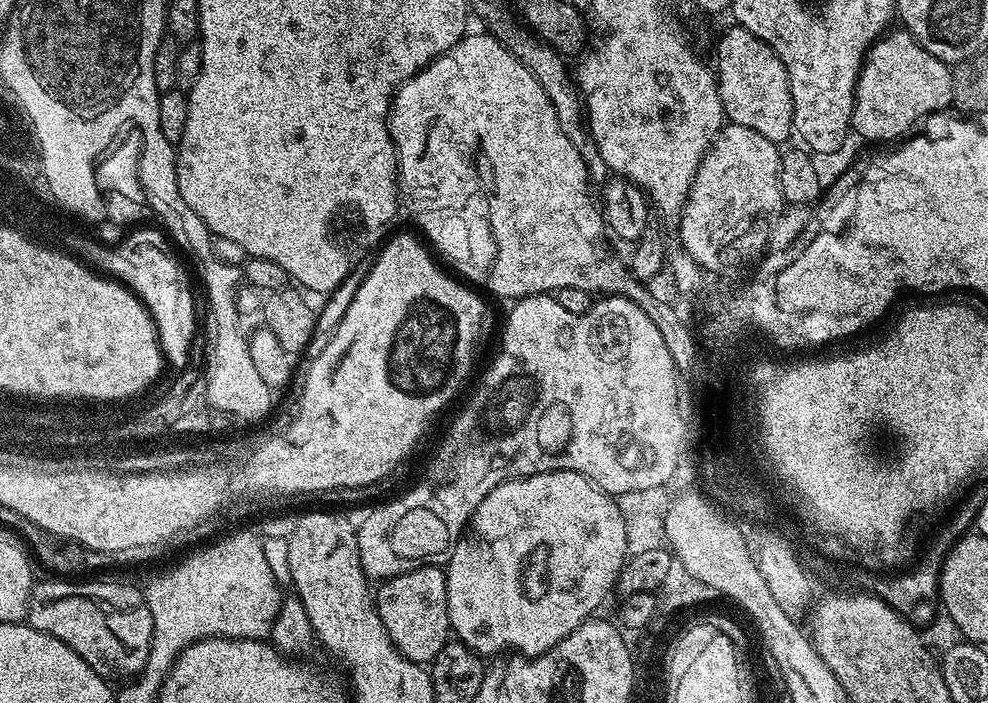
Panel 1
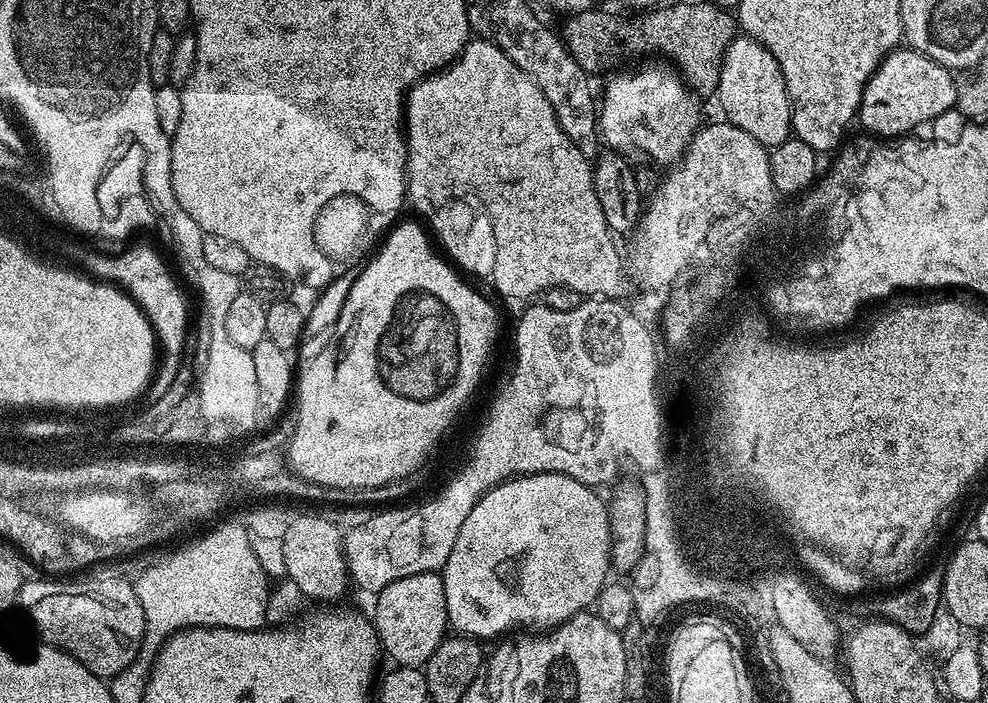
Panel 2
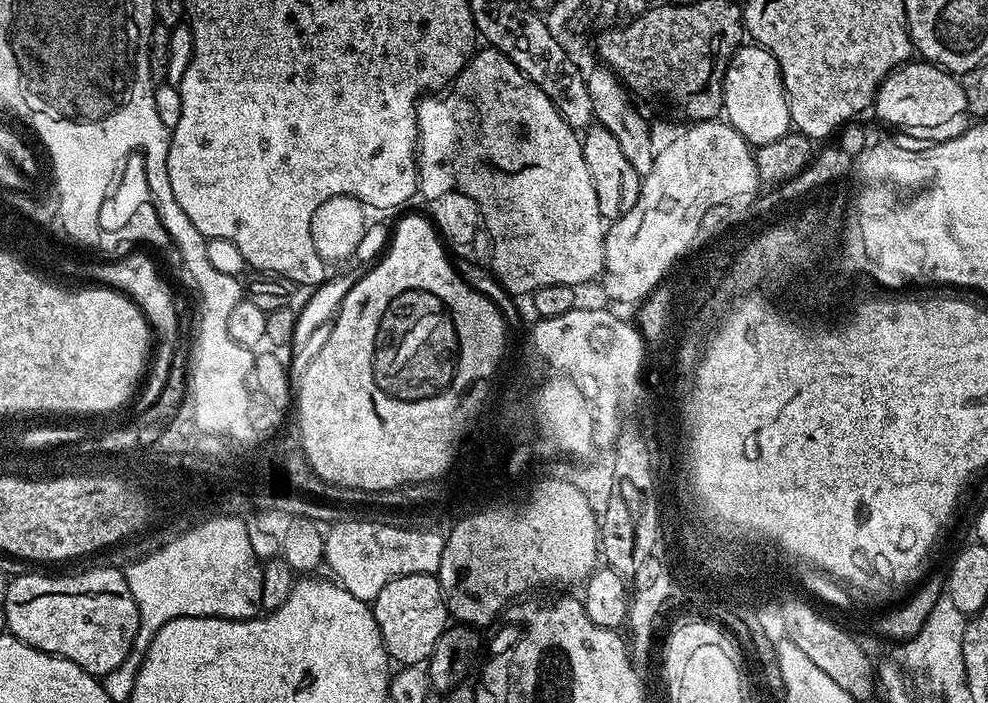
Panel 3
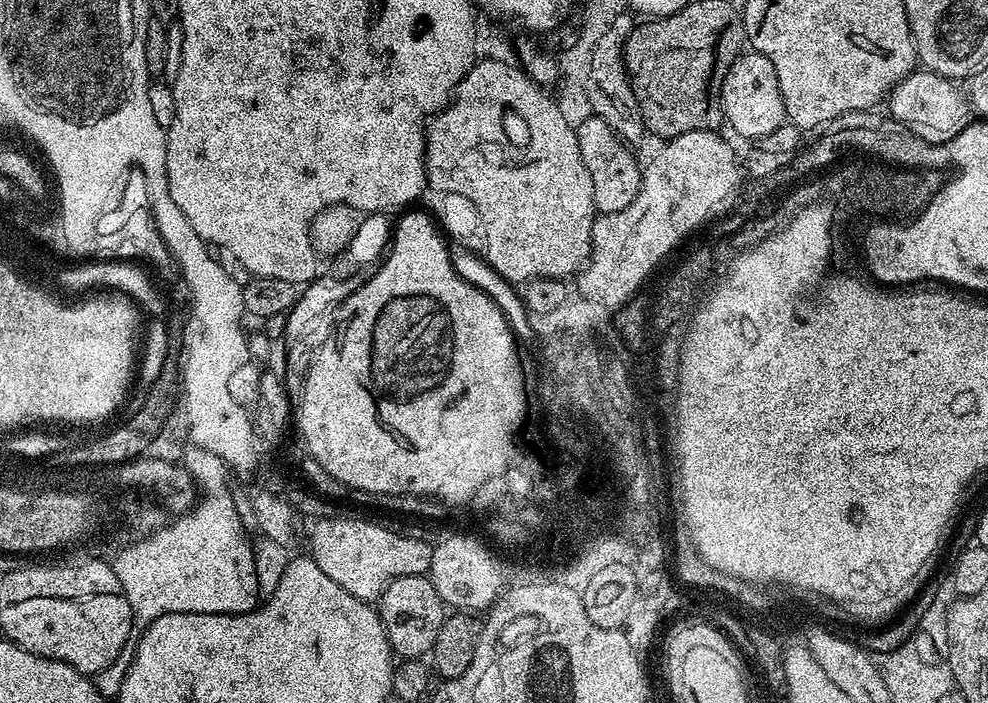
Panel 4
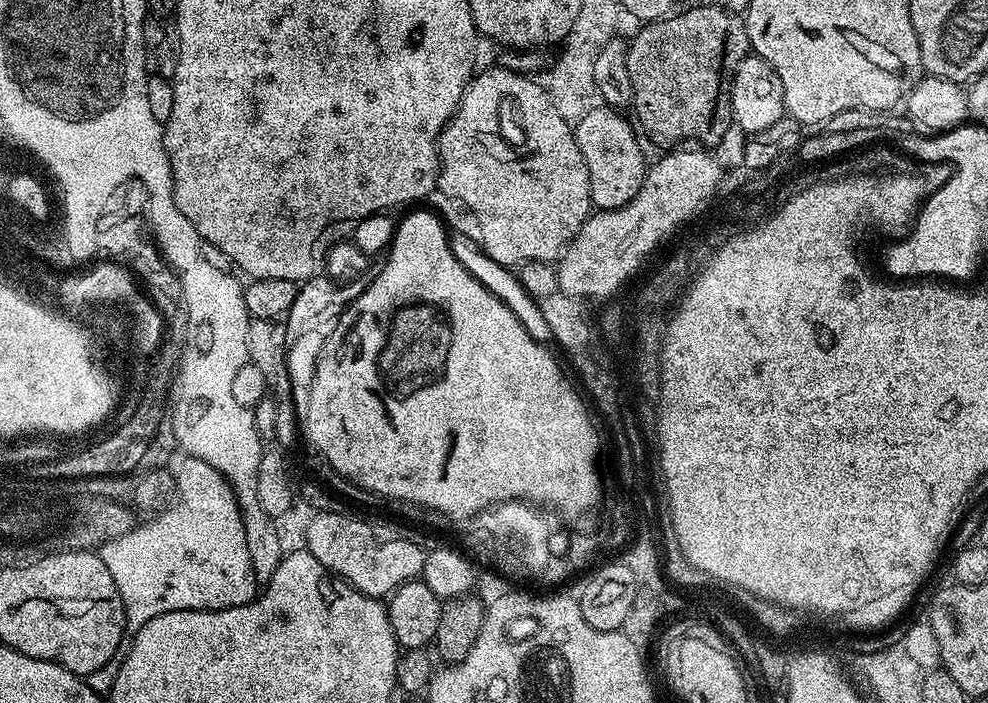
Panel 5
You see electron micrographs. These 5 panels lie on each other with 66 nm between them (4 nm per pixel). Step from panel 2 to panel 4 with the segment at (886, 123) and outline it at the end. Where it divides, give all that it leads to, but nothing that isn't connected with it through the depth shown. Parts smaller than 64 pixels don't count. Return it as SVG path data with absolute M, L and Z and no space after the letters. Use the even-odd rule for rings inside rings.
M917 70L910 73L906 78L897 82L887 97L886 105L890 111L891 119L899 121L901 125L907 126L912 130L922 130L925 128L928 132L937 132L937 137L949 138L956 136L964 131L969 123L968 114L970 115L970 105L968 97L962 91L961 85L955 80L948 80L944 76L939 76L937 72L927 70Z

